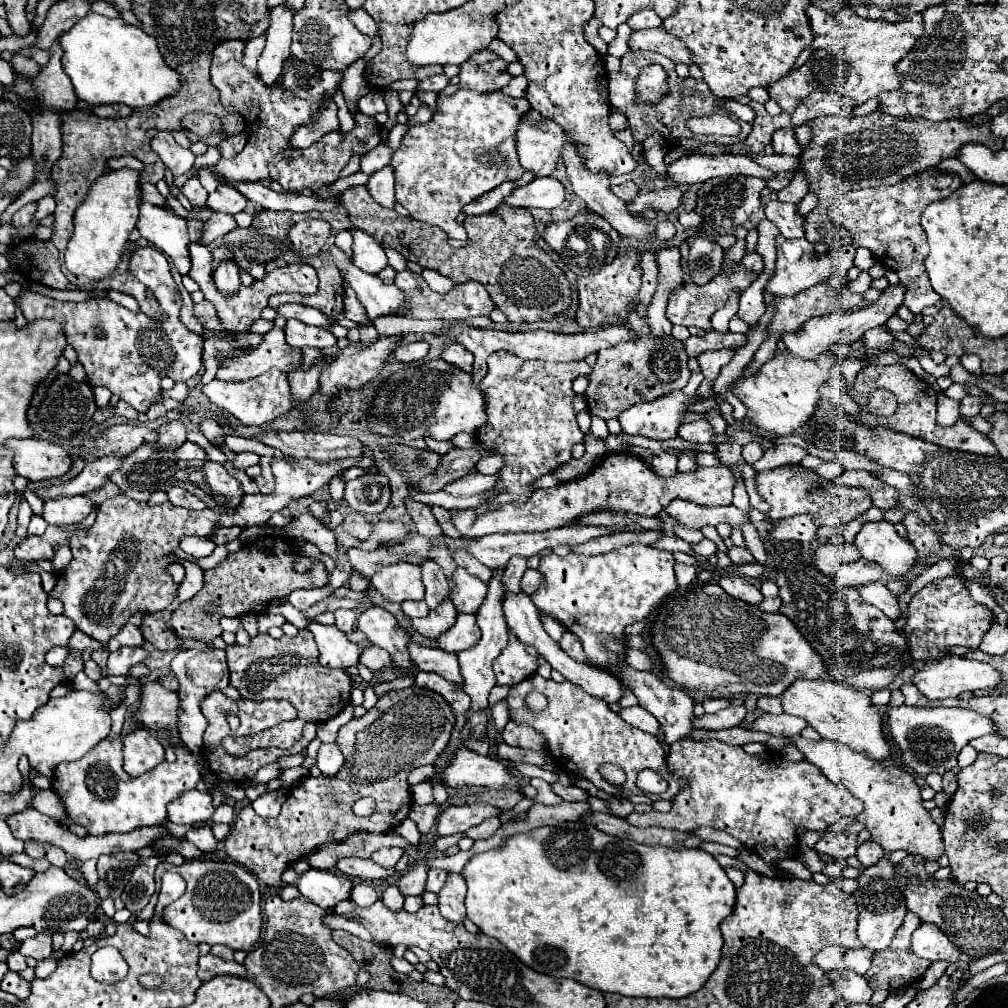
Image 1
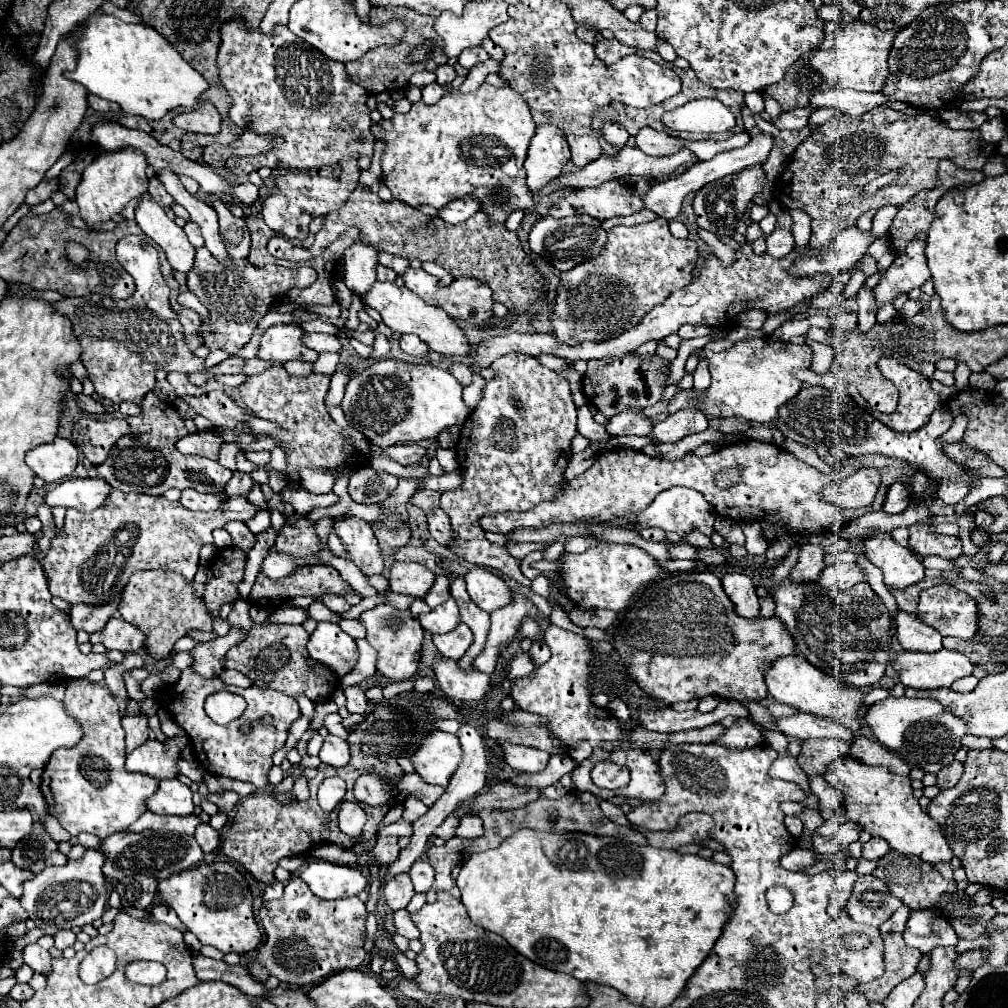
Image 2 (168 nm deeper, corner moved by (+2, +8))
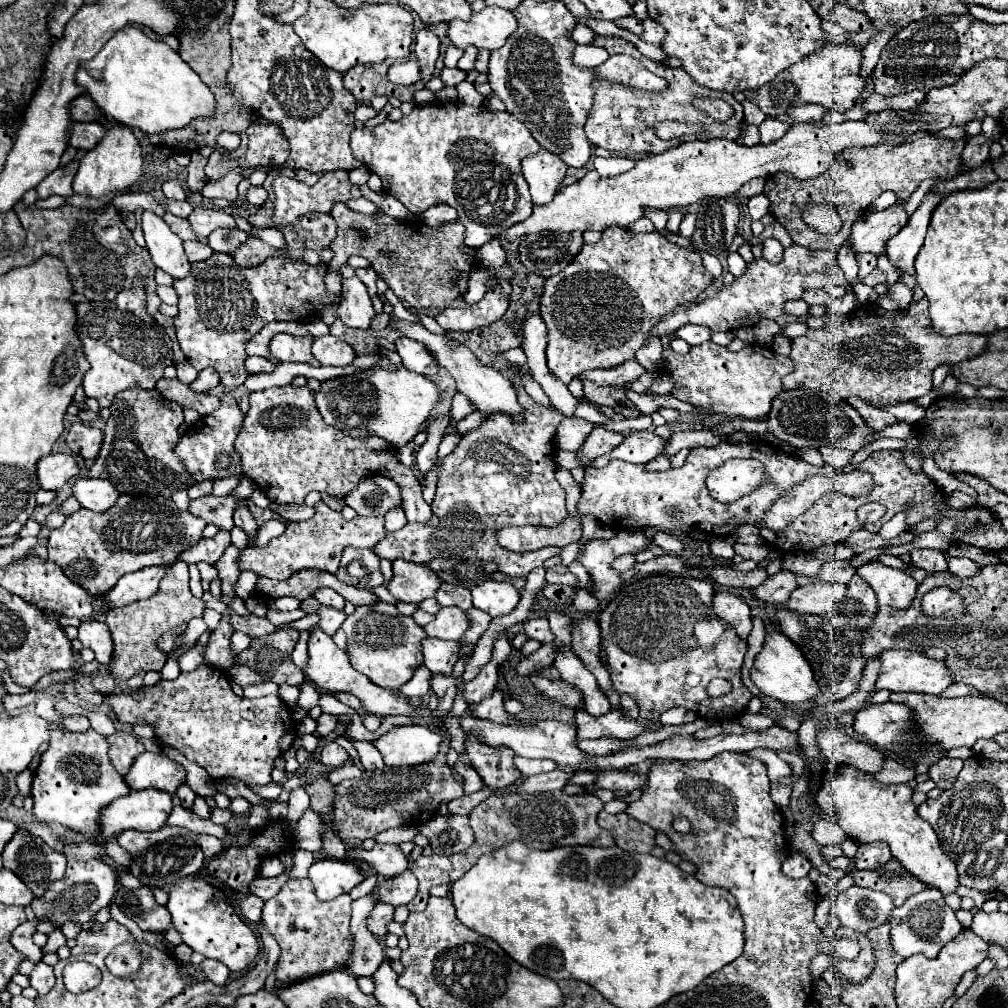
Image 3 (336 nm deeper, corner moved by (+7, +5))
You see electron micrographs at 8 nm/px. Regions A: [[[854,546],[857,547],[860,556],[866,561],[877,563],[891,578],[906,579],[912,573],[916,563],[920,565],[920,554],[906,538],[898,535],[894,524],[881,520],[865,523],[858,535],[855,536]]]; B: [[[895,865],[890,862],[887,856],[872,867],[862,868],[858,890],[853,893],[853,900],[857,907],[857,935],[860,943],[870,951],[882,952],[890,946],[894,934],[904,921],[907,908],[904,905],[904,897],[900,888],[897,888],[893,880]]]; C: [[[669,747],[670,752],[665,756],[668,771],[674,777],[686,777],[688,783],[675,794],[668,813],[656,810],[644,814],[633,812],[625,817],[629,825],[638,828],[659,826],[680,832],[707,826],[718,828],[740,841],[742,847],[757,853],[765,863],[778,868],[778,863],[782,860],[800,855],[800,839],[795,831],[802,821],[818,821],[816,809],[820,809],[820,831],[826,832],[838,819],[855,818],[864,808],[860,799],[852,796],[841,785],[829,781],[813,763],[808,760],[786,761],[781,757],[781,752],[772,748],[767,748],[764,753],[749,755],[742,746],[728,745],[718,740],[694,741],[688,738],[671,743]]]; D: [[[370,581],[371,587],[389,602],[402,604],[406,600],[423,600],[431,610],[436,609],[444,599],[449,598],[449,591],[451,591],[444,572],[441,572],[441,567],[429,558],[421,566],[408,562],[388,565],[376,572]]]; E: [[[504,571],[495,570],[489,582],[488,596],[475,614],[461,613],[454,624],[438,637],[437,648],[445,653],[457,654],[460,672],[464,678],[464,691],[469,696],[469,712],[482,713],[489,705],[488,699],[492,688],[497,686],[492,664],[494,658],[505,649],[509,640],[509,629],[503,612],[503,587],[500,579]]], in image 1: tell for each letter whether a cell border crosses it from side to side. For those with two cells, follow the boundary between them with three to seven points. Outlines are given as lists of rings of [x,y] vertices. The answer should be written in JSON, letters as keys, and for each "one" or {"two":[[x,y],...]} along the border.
{"A":"one","B":"one","C":"one","D":{"two":[[421,566],[421,580],[424,587],[423,599]]},"E":{"two":[[475,614],[475,623],[480,632],[479,639],[471,646],[456,653]]}}

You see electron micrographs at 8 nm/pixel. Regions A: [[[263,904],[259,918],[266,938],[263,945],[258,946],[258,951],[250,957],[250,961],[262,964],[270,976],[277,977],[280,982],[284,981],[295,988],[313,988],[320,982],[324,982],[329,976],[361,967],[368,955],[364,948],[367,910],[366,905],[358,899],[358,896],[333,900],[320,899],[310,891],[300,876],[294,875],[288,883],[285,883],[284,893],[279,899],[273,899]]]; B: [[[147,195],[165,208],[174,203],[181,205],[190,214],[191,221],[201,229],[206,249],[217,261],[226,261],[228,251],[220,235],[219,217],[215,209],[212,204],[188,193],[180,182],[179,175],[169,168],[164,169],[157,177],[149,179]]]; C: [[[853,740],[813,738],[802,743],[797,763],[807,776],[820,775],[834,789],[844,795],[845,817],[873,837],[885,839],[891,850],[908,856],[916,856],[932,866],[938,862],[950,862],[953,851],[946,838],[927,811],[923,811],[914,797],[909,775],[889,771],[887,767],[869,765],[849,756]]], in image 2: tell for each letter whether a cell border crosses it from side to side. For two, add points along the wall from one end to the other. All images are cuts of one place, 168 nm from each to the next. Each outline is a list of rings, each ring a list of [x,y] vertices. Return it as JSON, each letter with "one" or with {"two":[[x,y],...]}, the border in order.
{"A":"one","B":{"two":[[157,177],[165,190],[175,202]]},"C":{"two":[[848,756],[840,756],[833,760],[826,767],[823,775]]}}

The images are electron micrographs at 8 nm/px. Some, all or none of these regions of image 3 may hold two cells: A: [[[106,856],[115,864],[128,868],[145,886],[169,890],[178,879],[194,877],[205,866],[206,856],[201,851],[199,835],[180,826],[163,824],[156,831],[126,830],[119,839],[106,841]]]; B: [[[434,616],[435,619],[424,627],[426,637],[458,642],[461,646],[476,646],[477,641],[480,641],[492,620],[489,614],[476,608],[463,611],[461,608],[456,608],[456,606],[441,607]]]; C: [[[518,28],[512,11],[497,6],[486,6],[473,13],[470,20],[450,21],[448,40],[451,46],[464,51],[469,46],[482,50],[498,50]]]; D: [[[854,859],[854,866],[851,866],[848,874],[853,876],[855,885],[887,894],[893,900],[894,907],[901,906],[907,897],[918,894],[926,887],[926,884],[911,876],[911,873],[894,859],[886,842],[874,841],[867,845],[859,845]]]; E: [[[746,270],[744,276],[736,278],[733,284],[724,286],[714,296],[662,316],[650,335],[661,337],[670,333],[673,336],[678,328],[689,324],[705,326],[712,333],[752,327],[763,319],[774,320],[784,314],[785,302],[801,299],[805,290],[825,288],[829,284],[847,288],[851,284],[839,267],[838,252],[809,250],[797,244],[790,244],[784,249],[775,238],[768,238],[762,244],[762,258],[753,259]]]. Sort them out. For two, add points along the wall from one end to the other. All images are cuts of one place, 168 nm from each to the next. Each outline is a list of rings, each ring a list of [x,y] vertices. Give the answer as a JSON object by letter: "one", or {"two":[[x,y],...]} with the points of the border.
{"A":{"two":[[116,839],[131,856],[131,863],[128,867]]},"B":{"two":[[466,611],[465,617],[468,620],[468,627],[464,631],[460,642]]},"C":"one","D":{"two":[[893,859],[891,858],[875,869],[859,869],[852,866]]},"E":{"two":[[784,249],[782,259],[779,262],[761,259]]}}

